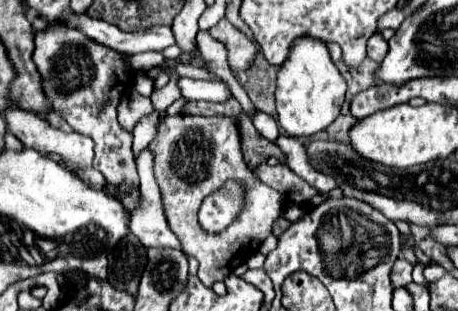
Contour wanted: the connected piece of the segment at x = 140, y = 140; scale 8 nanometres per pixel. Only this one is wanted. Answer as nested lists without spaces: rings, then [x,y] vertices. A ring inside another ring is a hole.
[[[153,110],[153,112],[142,118],[135,126],[133,131],[132,150],[135,160],[139,153],[148,146],[157,134],[157,126],[160,118],[165,117],[165,111]]]

